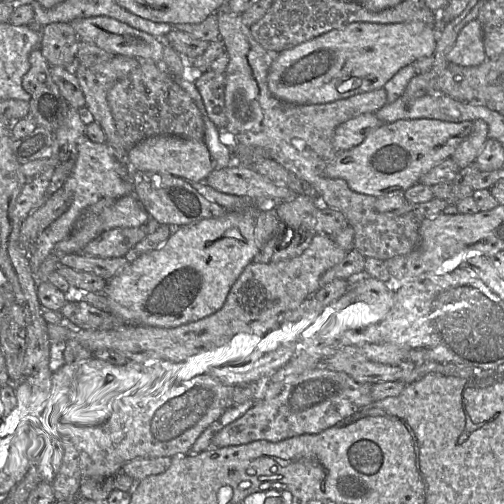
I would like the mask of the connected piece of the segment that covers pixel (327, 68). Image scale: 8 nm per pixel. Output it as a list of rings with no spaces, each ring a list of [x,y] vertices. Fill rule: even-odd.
[[[354,22],[279,53],[269,69],[268,87],[276,98],[294,104],[326,104],[379,90],[400,69],[417,59],[432,56],[439,34],[435,26],[423,22],[391,24]]]

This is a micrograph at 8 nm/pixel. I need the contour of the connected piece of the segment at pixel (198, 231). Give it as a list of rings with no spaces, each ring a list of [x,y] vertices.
[[[253,206],[246,211],[227,211],[222,217],[179,227],[163,246],[128,262],[107,282],[105,294],[109,311],[128,325],[174,328],[196,322],[220,310],[232,285],[260,251],[254,235],[256,213],[266,209]]]

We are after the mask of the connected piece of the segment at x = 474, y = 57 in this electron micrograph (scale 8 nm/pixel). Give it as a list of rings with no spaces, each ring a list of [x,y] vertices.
[[[474,20],[459,33],[452,50],[447,54],[447,64],[477,66],[487,59],[480,23]]]

